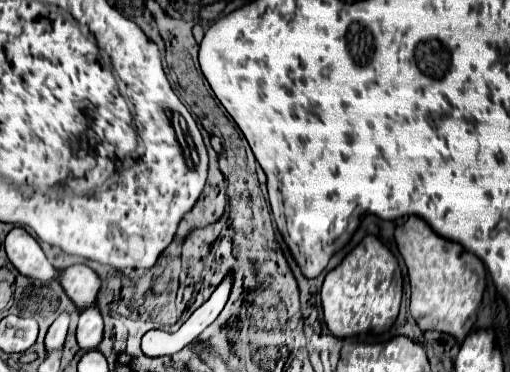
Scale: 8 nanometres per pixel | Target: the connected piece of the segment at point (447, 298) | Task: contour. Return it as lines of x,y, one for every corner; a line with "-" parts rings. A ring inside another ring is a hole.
409,216
403,226
397,226
395,230
395,242
399,246
399,252
407,264
409,270
409,284
411,284
411,316
415,318
417,326
427,332
427,330
437,330
443,334
449,334
455,338
457,344
463,342
463,338
469,334
469,330
475,324
475,312
481,304
483,290
485,290
485,268
483,262
465,250
459,242
447,240
439,236
423,218
419,216

